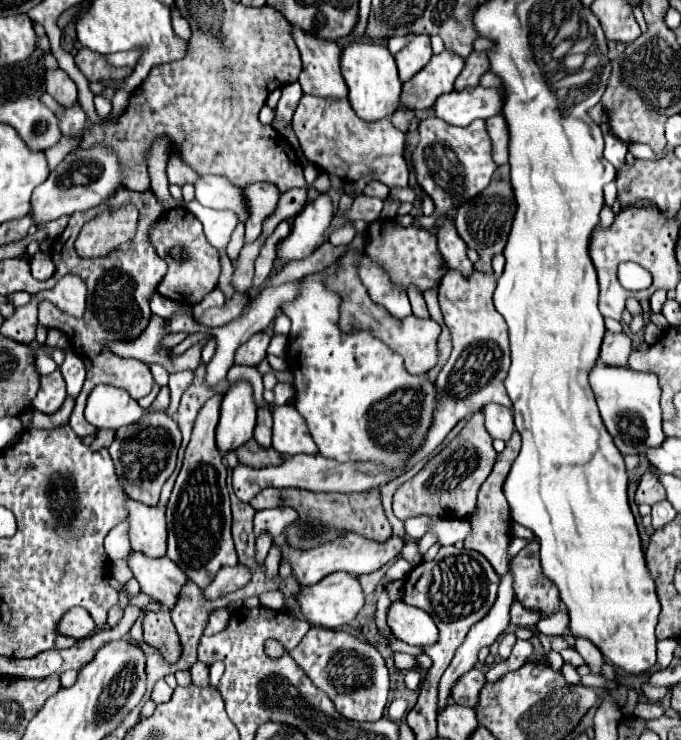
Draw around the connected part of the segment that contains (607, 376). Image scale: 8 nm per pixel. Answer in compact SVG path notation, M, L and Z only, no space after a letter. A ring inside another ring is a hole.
M599 363L597 367L593 367L589 381L601 411L601 419L613 437L619 435L627 445L635 447L639 453L651 447L659 447L665 441L661 429L661 407L659 407L661 387L655 375L639 373L633 369L605 367L603 363ZM623 419L629 419L627 427L623 425Z

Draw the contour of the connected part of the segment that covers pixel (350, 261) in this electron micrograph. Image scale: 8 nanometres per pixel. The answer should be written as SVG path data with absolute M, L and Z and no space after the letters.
M349 247L345 251L343 259L337 265L337 271L333 275L329 275L329 279L323 279L325 287L329 291L335 291L341 297L339 327L343 331L349 331L349 323L351 323L355 329L367 329L371 335L381 339L385 345L389 345L395 353L399 353L403 357L405 369L411 375L427 373L437 363L437 353L439 353L437 351L437 339L439 339L441 327L433 319L419 319L415 315L409 315L405 319L395 319L389 311L385 311L385 307L373 303L367 289L363 287L363 283L361 283L361 279L357 275L357 265L361 261L361 255L363 255L363 251Z

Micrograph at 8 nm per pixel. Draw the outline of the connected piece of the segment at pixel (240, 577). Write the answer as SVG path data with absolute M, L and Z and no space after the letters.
M237 565L237 567L223 567L219 573L217 573L217 579L213 579L213 583L209 583L209 587L205 587L201 593L205 599L209 601L215 601L231 591L237 591L241 589L243 585L247 585L251 579L249 571L245 571L245 567Z

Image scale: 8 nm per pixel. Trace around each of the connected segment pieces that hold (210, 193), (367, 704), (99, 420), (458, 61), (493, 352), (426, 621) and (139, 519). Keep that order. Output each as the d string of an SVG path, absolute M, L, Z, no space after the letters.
M201 175L195 183L195 199L211 209L227 209L239 217L239 223L245 225L249 219L247 201L243 195L243 187L233 185L227 177L221 175Z
M311 627L307 635L301 639L301 643L289 653L299 663L299 667L309 675L309 679L323 689L329 699L335 703L335 709L351 719L351 721L379 721L385 711L387 695L389 695L389 673L383 657L365 641L359 641L357 637L343 633L343 631L331 631L325 627Z
M97 385L85 407L85 419L97 429L119 429L135 423L145 413L125 389L113 385Z
M453 51L433 55L431 61L413 77L403 83L401 103L409 109L427 109L435 105L437 95L451 93L457 75L463 69L463 59Z
M449 269L439 285L439 305L445 317L445 325L449 327L453 337L453 353L435 381L439 403L433 427L423 447L415 451L407 467L413 467L419 459L427 457L437 445L443 443L443 439L461 419L481 411L483 405L499 403L511 407L511 401L503 385L509 369L509 339L505 319L501 319L501 315L493 305L493 291L495 291L495 277L479 271L475 271L469 279L465 279L463 275L457 275L457 271Z
M395 601L387 613L387 625L391 627L393 635L409 645L417 647L429 647L439 641L437 627L433 619L417 609L417 607L405 607L405 603Z
M133 499L127 501L129 519L129 539L131 549L141 551L147 557L165 557L167 553L167 527L165 511L159 507L149 507Z

